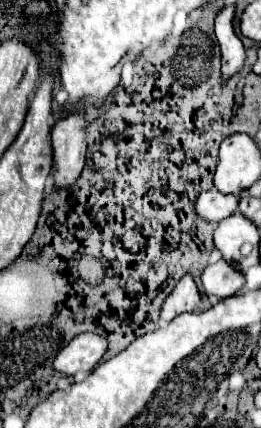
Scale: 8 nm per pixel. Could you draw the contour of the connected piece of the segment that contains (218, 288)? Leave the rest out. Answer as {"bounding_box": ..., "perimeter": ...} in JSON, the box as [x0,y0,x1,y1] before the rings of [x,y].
{"bounding_box":[202,260,244,298],"perimeter":[[[218,260],[202,272],[202,284],[210,298],[228,298],[244,286],[244,274],[230,262]]]}

